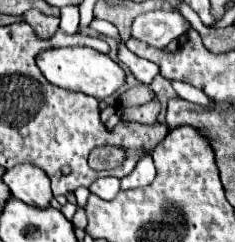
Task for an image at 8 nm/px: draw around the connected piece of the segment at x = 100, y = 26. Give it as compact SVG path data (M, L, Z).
M94 19L90 26L91 29L96 30L97 32L101 33L102 35L106 36L106 37L112 37L115 40L117 40L118 43L121 43L121 39L119 37L119 33L117 28L104 20L99 20L99 19Z

